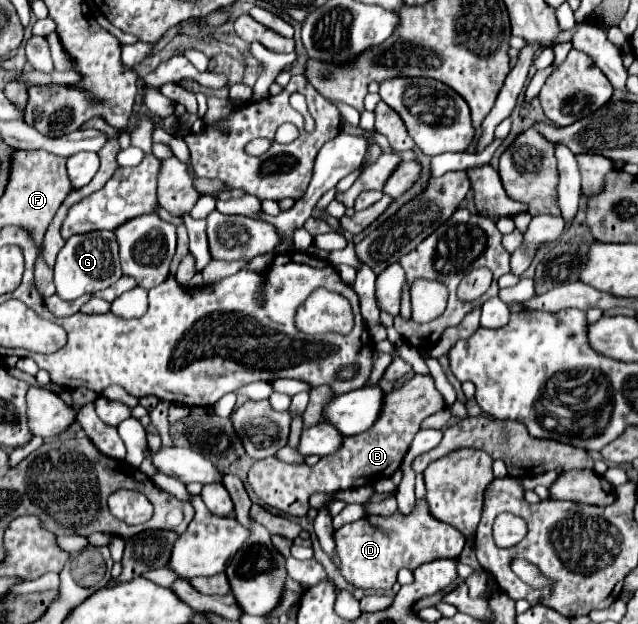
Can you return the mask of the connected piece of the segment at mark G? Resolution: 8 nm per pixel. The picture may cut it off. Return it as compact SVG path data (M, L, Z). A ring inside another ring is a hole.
M100 230L72 236L64 248L60 250L54 266L54 286L56 294L62 300L76 300L82 294L94 294L112 286L122 276L120 258L118 258L118 244L114 242L114 232Z

